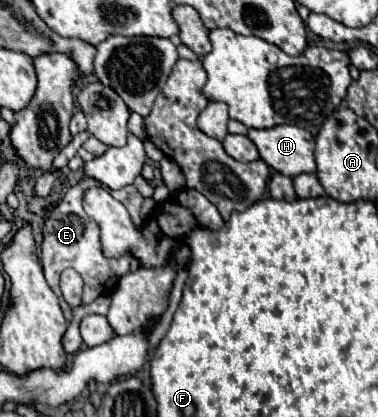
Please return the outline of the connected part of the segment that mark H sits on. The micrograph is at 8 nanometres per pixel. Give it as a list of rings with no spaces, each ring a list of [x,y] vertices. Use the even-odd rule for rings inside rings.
[[[275,125],[273,129],[249,129],[247,135],[259,149],[261,159],[275,169],[281,175],[287,177],[297,177],[301,173],[315,173],[315,157],[313,157],[313,149],[315,149],[315,137],[311,135],[311,131],[297,127],[297,125]]]

